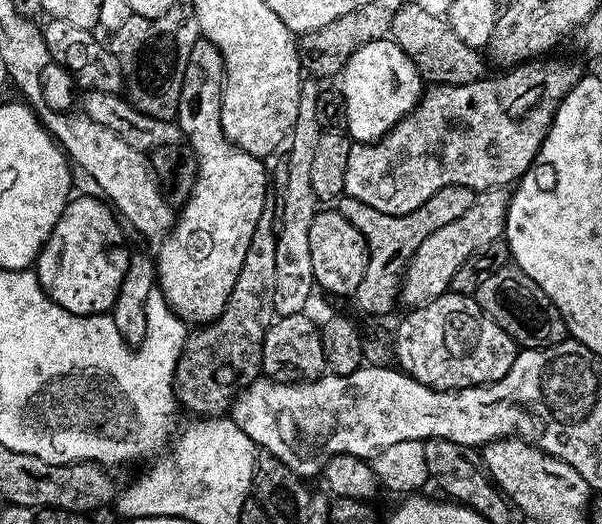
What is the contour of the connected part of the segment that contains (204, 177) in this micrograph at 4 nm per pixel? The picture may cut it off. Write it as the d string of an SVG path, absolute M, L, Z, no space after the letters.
M203 39L196 41L194 47L190 47L190 59L186 59L175 120L179 122L183 136L195 154L197 175L192 193L179 206L172 230L159 242L160 250L154 253L159 296L161 293L163 304L168 305L185 323L207 323L220 314L234 287L234 279L238 279L238 271L242 271L242 259L246 259L254 227L258 227L264 200L270 196L270 173L266 167L264 170L265 162L230 144L222 131L220 94L223 83L224 60L218 47Z

